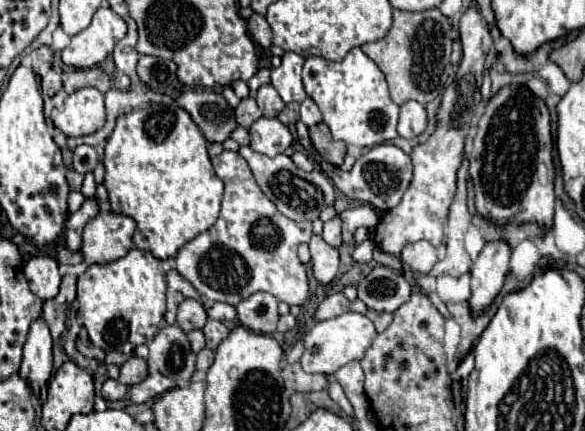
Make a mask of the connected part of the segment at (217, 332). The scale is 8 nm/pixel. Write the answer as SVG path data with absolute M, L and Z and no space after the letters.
M207 318L207 324L203 328L203 334L207 338L207 348L209 350L215 350L225 340L225 336L229 336L229 328L223 322L219 322L219 320Z

